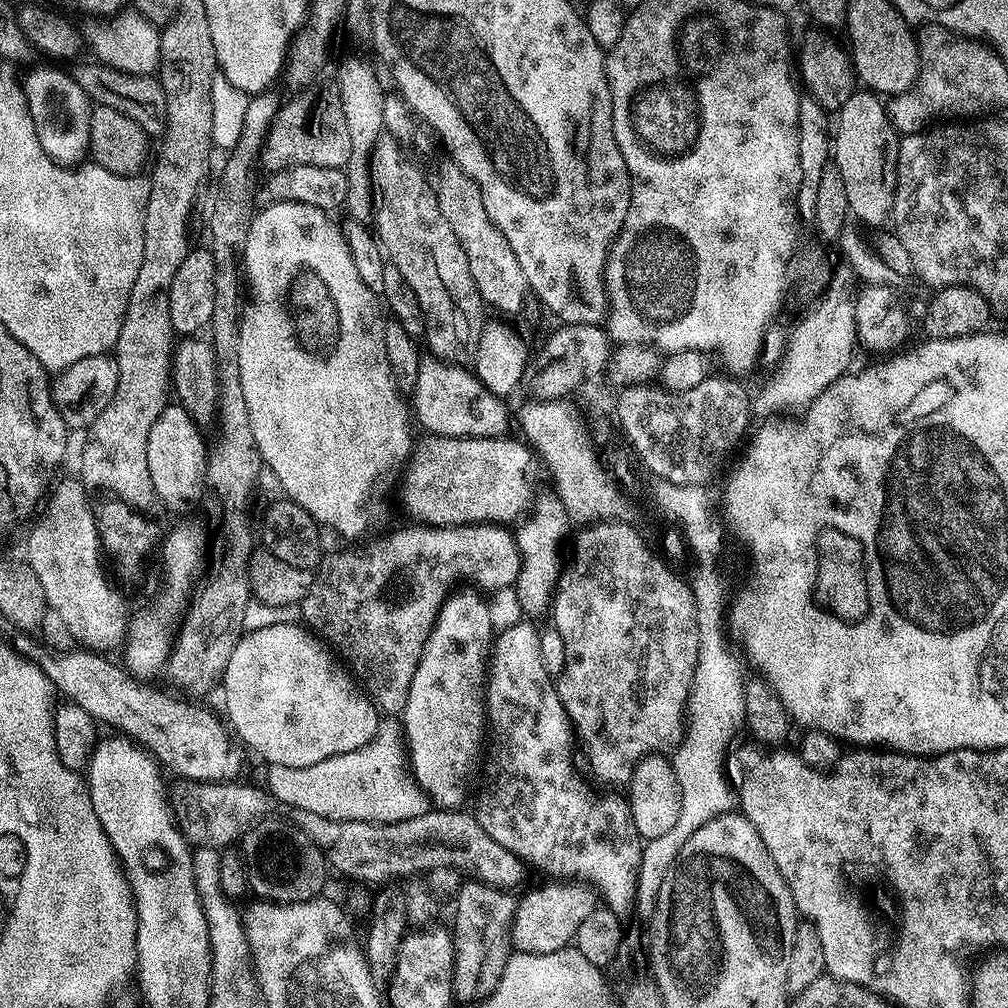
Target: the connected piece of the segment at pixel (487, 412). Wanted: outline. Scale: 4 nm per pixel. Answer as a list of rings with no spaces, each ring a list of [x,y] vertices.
[[[428,354],[418,366],[418,382],[410,393],[410,408],[417,425],[434,436],[504,436],[508,428],[508,408],[503,399],[490,394],[475,371],[457,364],[447,364]]]

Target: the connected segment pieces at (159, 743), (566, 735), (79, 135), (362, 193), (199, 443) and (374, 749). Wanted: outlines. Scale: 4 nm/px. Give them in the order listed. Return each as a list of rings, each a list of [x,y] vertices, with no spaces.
[[[31,635],[17,636],[20,637],[14,643],[15,651],[36,664],[50,678],[53,689],[64,695],[61,697],[82,706],[101,725],[109,724],[109,729],[148,749],[169,773],[181,776],[181,781],[232,782],[239,777],[236,775],[244,764],[245,753],[221,717],[220,721],[214,713],[196,704],[175,700],[162,689],[151,688],[151,683],[133,676],[127,667],[119,668],[107,655],[89,650],[54,652],[39,639],[31,640]]]
[[[525,618],[506,630],[496,632],[490,649],[486,677],[486,728],[490,733],[490,743],[483,765],[484,789],[474,809],[476,821],[486,834],[490,834],[490,838],[494,838],[494,842],[498,842],[498,846],[506,846],[506,850],[523,860],[525,865],[541,868],[548,875],[545,877],[591,882],[602,895],[603,903],[613,912],[631,913],[636,907],[636,883],[644,853],[641,836],[632,821],[629,805],[623,799],[592,800],[591,794],[584,789],[572,765],[574,729],[556,693],[553,677],[548,677],[540,632],[531,623],[535,624]]]
[[[63,67],[32,68],[22,79],[24,103],[28,106],[28,113],[36,127],[38,142],[42,142],[42,150],[57,164],[75,166],[85,159],[88,152],[88,138],[90,136],[90,101],[80,88],[80,81],[75,75],[67,76]]]
[[[348,56],[340,64],[336,72],[334,87],[342,102],[342,115],[346,118],[346,127],[350,133],[350,158],[346,173],[348,176],[347,215],[353,220],[368,222],[374,216],[374,197],[372,195],[372,179],[368,170],[368,162],[376,139],[384,131],[383,98],[385,85],[380,85],[380,76],[372,69],[368,60],[360,56]]]
[[[169,403],[150,426],[150,442],[146,442],[146,466],[150,466],[150,482],[169,513],[188,512],[206,496],[206,470],[209,449],[204,448],[201,429],[179,403]]]
[[[388,722],[377,732],[376,737],[358,750],[314,762],[314,766],[278,766],[268,764],[268,784],[266,791],[273,801],[288,804],[289,809],[310,810],[310,814],[322,814],[331,820],[361,820],[371,824],[389,824],[399,820],[409,820],[418,814],[429,811],[430,801],[412,777],[410,761],[406,751],[406,741],[399,723]]]

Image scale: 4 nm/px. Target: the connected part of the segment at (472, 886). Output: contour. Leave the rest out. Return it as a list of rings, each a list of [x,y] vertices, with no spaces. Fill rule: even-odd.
[[[465,879],[460,892],[454,898],[456,904],[456,978],[454,996],[464,1004],[475,1005],[502,982],[506,962],[510,962],[512,943],[512,920],[516,917],[517,897],[511,891],[483,884],[481,880]]]

